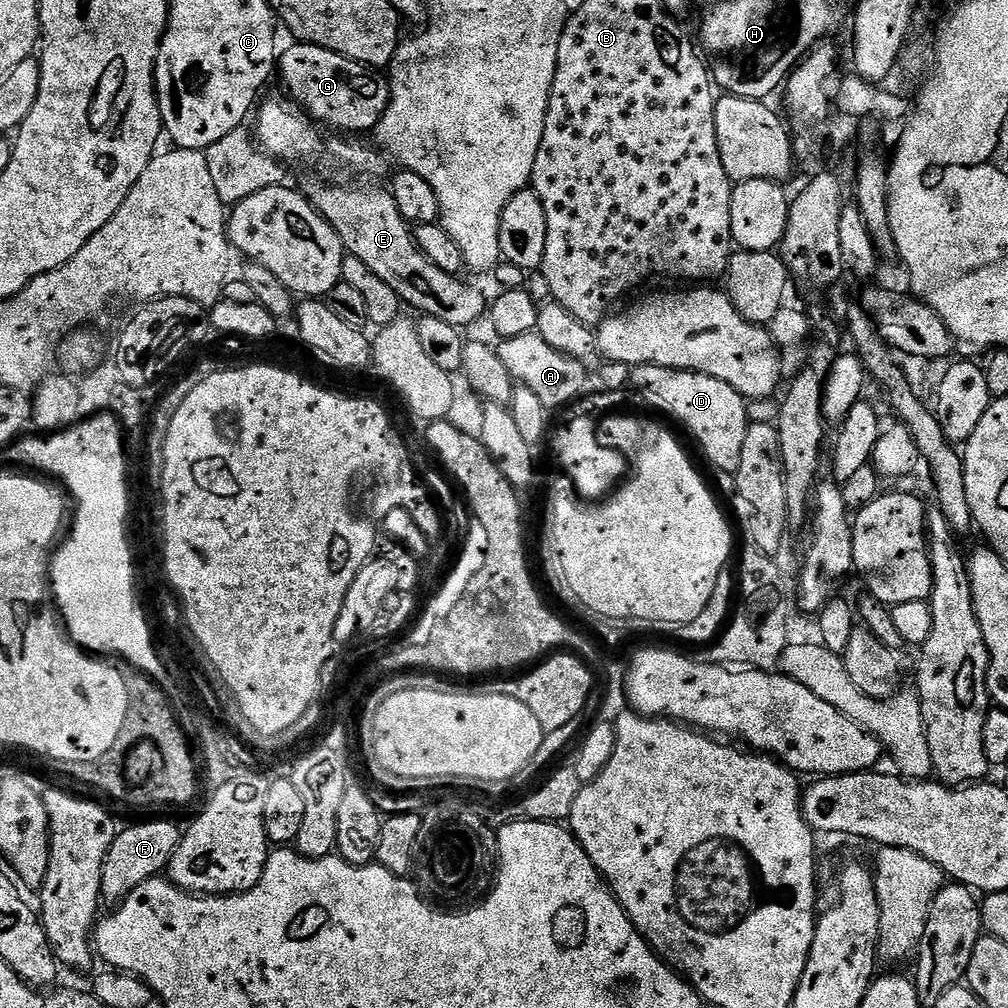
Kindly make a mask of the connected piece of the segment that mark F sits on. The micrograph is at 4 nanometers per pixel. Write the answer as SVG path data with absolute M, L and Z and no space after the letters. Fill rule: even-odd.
M148 820L145 824L132 824L128 829L117 831L114 842L106 854L106 862L102 866L102 890L101 897L105 901L123 901L124 897L130 895L133 890L142 882L159 877L172 861L172 856L176 853L176 847L180 845L182 828L176 824L171 824L168 820Z

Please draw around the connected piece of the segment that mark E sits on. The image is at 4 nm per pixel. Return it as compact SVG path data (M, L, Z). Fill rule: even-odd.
M312 180L306 187L308 203L320 213L324 221L339 234L344 244L345 253L354 258L362 258L394 294L408 307L417 308L417 313L434 318L442 318L442 322L450 322L450 326L464 330L467 324L475 322L479 316L483 317L486 312L486 300L484 296L472 284L467 284L460 276L446 274L438 266L434 266L422 254L422 250L416 245L416 237L408 221L398 214L398 205L395 204L391 191L384 188L343 188L340 184L323 184L320 180Z

